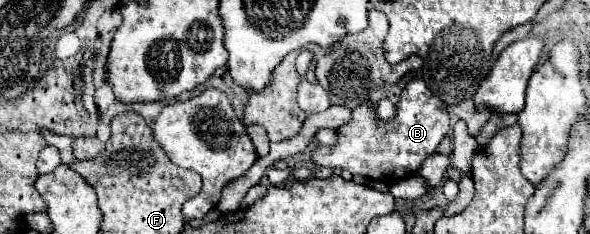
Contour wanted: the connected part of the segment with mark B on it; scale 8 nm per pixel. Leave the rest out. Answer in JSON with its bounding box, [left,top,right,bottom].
[312,81,450,183]

